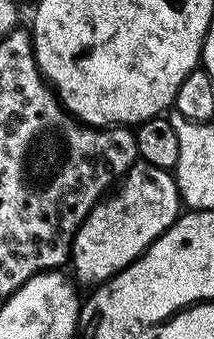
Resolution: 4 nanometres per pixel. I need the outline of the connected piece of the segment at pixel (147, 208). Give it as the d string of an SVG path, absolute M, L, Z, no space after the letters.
M138 159L135 165L123 176L123 183L124 186L117 191L116 195L109 194L93 207L75 235L72 242L70 265L75 268L74 271L77 275L75 278L79 282L94 281L93 283L101 283L111 279L122 268L132 264L181 214L180 191L177 189L175 176L171 172Z

